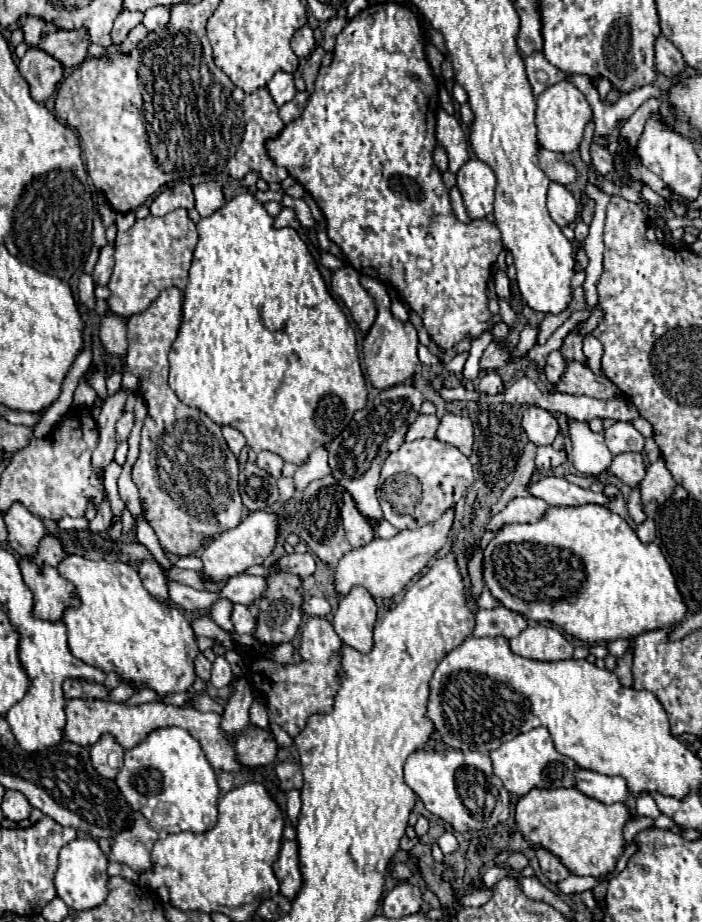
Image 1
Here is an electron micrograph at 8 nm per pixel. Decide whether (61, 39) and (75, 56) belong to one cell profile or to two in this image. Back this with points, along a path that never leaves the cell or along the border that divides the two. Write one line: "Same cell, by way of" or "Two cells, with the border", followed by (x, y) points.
Same cell, by way of (67, 48)

